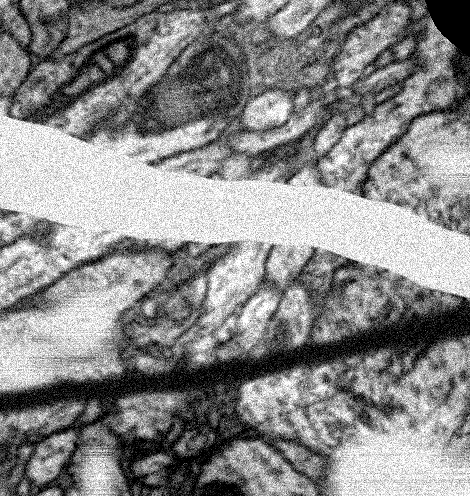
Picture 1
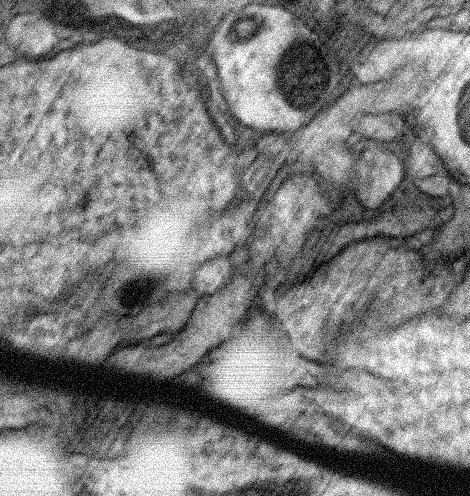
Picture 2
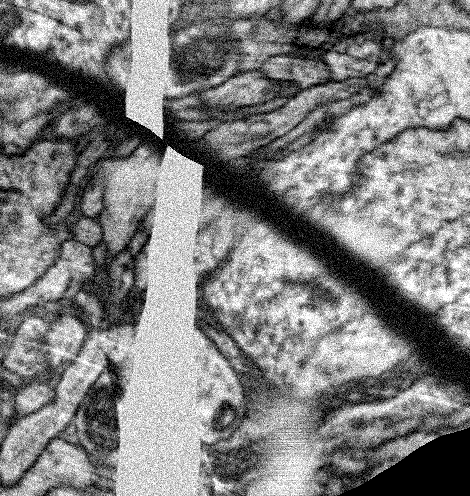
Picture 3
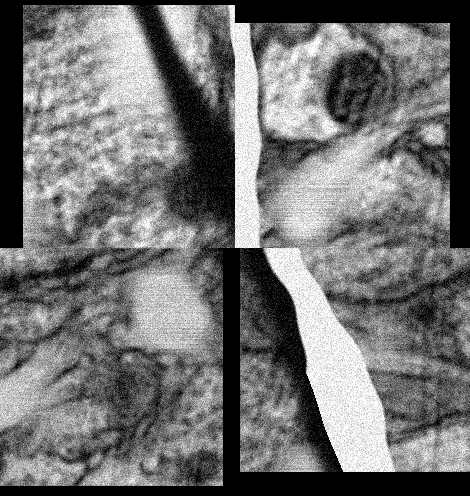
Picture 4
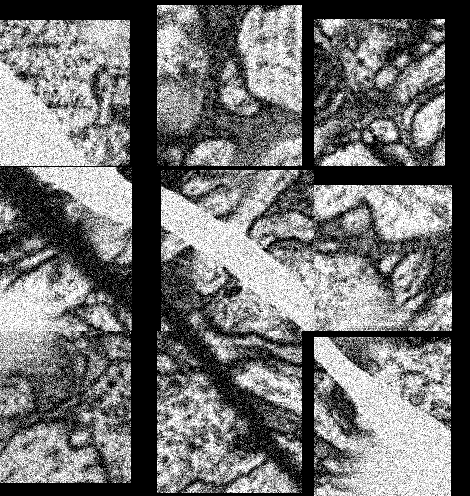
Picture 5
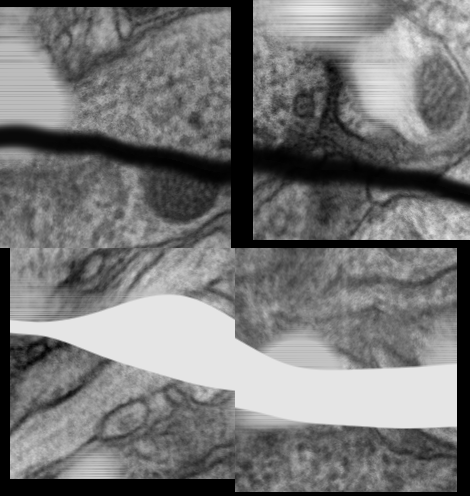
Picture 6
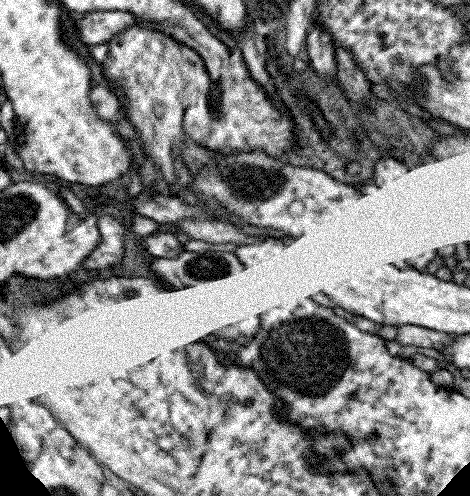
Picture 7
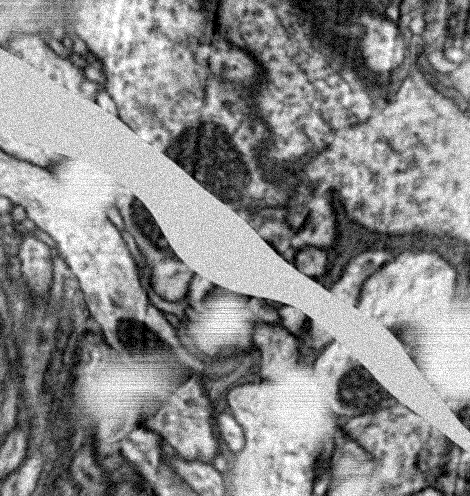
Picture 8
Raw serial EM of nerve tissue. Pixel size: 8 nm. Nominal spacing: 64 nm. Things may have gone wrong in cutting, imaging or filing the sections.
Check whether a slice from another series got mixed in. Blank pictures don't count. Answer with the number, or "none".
none

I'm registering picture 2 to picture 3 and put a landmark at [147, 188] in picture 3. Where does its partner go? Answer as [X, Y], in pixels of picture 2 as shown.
[213, 308]

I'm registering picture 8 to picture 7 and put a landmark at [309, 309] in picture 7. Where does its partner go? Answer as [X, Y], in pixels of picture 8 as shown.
[146, 255]

